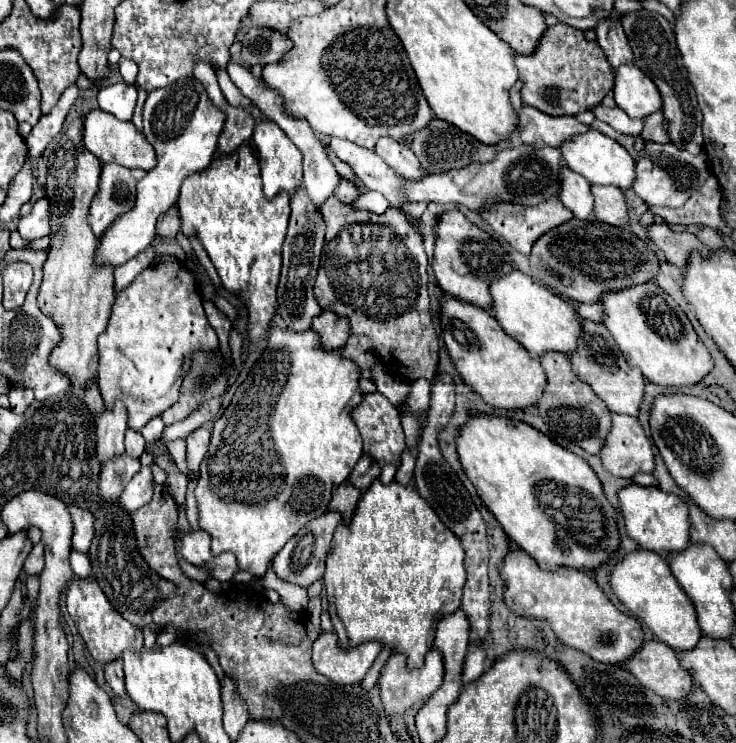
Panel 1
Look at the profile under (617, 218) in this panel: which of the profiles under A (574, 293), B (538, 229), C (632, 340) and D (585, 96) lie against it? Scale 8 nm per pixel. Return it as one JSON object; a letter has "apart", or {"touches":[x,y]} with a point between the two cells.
{"A":{"touches":[611,223]},"B":"apart","C":"apart","D":"apart"}

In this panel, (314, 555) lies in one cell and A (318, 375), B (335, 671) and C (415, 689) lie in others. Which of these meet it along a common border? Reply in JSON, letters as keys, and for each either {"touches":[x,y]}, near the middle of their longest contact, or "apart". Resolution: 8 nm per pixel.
{"A":{"touches":[295,534]},"B":"apart","C":"apart"}

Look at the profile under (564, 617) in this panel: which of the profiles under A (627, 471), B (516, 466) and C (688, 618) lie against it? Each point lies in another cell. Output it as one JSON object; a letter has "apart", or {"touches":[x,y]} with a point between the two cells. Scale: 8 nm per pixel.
{"A":"apart","B":{"touches":[550,570]},"C":{"touches":[637,618]}}

